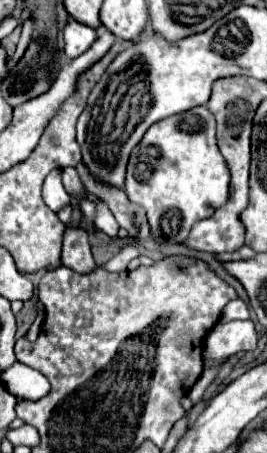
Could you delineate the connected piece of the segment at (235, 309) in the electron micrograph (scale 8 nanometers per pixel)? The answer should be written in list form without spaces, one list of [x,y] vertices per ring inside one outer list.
[[[236,298],[232,300],[224,310],[222,310],[222,316],[220,316],[220,322],[230,322],[230,320],[248,320],[250,314],[248,314],[248,308],[246,304]]]

